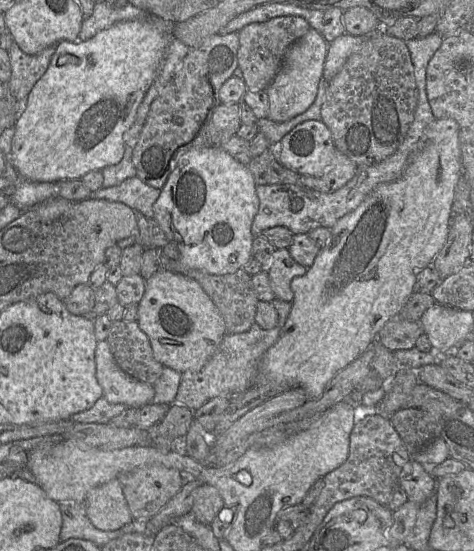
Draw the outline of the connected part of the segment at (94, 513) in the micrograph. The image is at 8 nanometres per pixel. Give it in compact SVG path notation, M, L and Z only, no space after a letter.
M117 478L91 489L85 506L88 519L102 531L118 530L133 520Z

